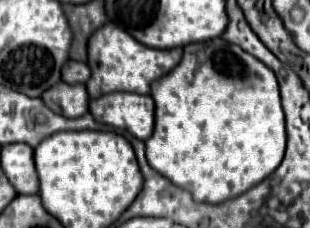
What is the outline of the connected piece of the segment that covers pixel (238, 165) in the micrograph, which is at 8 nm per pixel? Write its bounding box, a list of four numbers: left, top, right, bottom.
[145,37,285,205]

